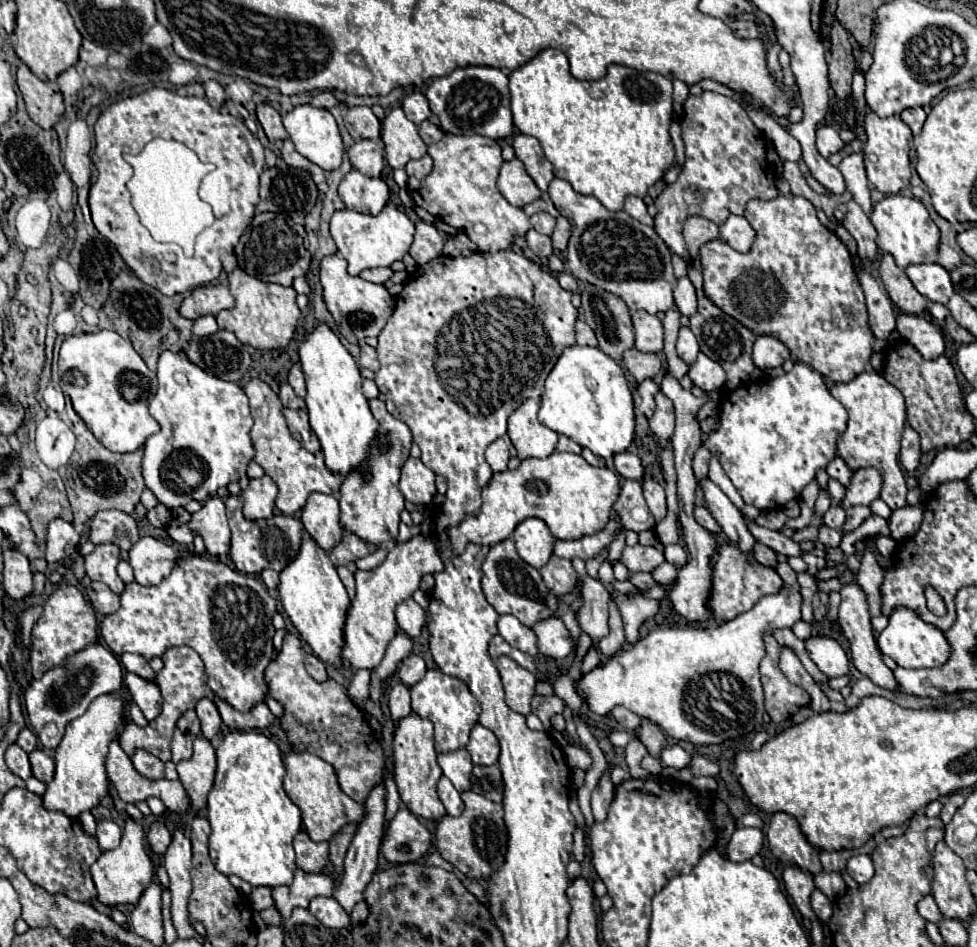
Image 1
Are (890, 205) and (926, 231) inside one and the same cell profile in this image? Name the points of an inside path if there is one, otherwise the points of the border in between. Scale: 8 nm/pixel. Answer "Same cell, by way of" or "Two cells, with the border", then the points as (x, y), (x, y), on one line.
Same cell, by way of (916, 230)

